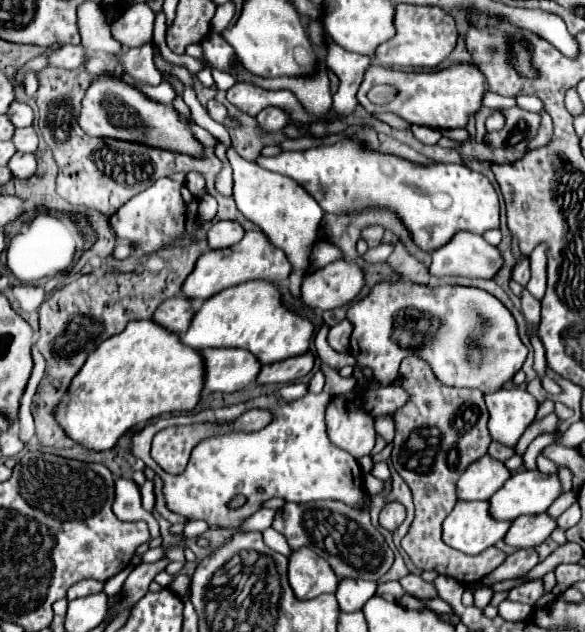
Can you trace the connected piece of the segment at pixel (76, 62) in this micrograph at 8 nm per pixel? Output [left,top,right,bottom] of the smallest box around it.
[48,44,87,70]

